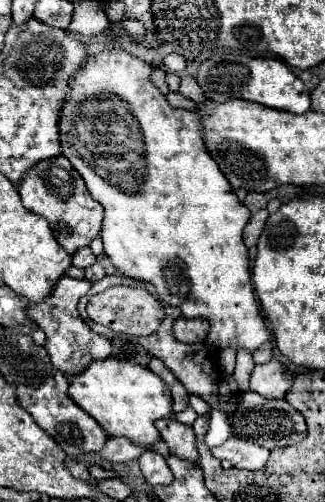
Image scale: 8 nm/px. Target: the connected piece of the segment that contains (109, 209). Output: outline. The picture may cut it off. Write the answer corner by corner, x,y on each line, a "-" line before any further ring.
112,48
112,50
104,50
100,54
94,54
94,56
86,56
82,68
74,74
72,80
68,80
70,92
68,92
66,100
64,100
60,120
58,120
62,156
66,156
70,160
70,164
74,166
74,170
84,178
90,196
104,206
104,222
102,222
102,234
100,236
104,240
104,252
112,260
112,264
124,276
132,276
132,278
154,284
156,290
158,290
160,300
164,304
178,304
178,308
182,310
182,314
186,318
196,318
200,314
206,316
206,320
210,322
208,342
212,342
214,348
224,350
228,346
232,346
232,348
242,346
248,352
254,352
260,344
270,340
270,332
266,328
266,322
264,322
264,318
260,314
260,308
258,308
258,302
256,302
256,296
254,296
254,290
252,290
248,248
242,242
242,230
250,220
250,210
238,202
232,186
226,182
224,174
220,172
220,168
212,160
212,156
210,156
210,152
208,152
208,148
204,144
204,124
200,122
200,116
196,112
172,108
166,102
166,98
160,94
160,90
150,80
150,74
152,74
154,68
156,68
156,62
148,64
148,62
136,58
136,56
130,56
122,48

